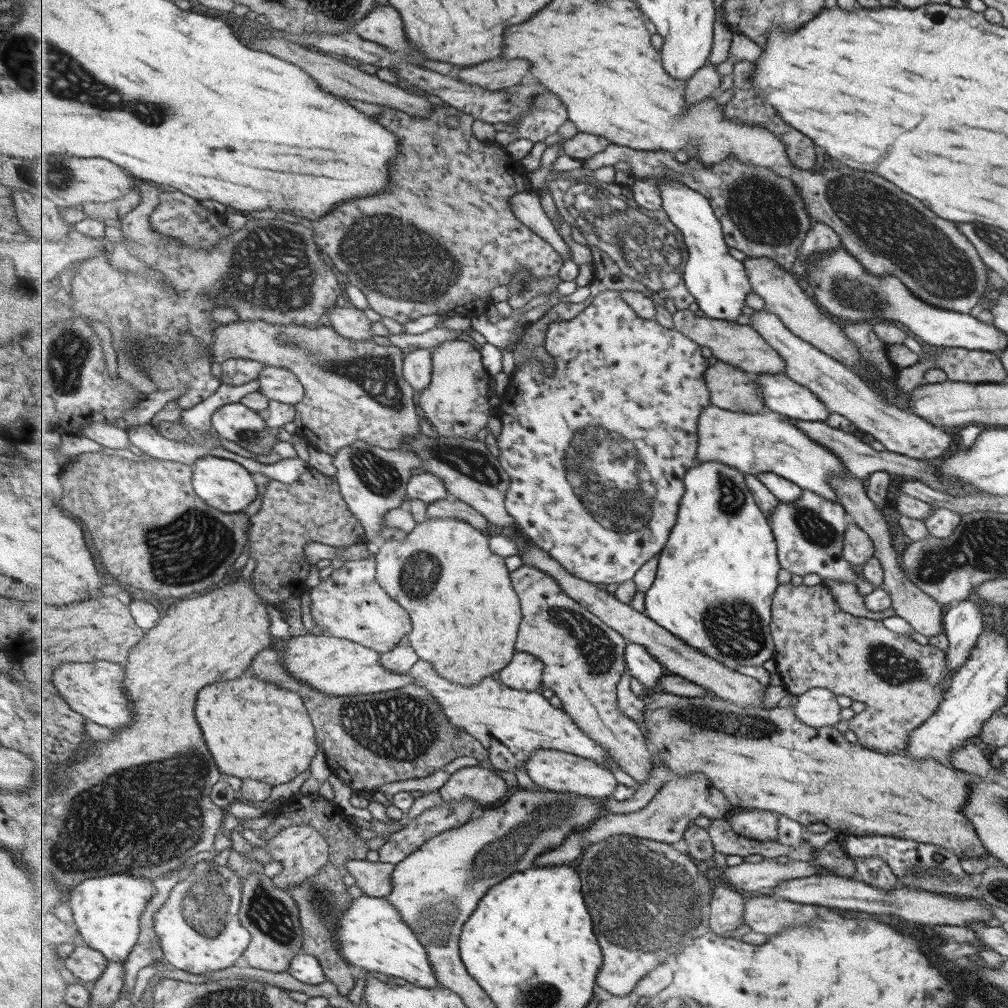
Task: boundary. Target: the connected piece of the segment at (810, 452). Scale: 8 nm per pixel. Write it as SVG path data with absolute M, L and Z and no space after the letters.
M713 404L704 408L698 422L698 458L705 462L721 462L746 475L759 476L763 472L773 472L795 482L801 490L809 490L836 502L835 493L829 489L829 478L847 475L839 457L829 448L817 444L794 424L794 419L778 412L765 410L759 413L735 412L719 408Z

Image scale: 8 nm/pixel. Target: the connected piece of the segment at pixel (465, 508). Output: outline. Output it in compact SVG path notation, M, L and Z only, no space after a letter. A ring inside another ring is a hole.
M448 496L428 505L428 518L459 519L459 521L466 521L483 532L489 528L489 523L491 524L483 514L470 504Z

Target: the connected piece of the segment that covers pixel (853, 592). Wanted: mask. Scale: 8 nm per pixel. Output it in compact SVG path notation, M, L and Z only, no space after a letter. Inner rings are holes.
M824 578L821 581L823 585L831 590L831 594L833 594L839 609L845 613L874 620L881 620L895 615L894 610L890 607L887 610L881 610L881 612L867 610L863 604L863 597L859 595L856 585L852 584L853 582L845 582L842 586L841 583L829 580L829 578Z

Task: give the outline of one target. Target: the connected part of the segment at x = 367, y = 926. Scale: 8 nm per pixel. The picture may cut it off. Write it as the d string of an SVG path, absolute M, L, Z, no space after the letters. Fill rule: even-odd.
M357 897L340 918L336 930L339 951L356 970L381 973L425 988L434 989L442 985L423 942L386 897Z

